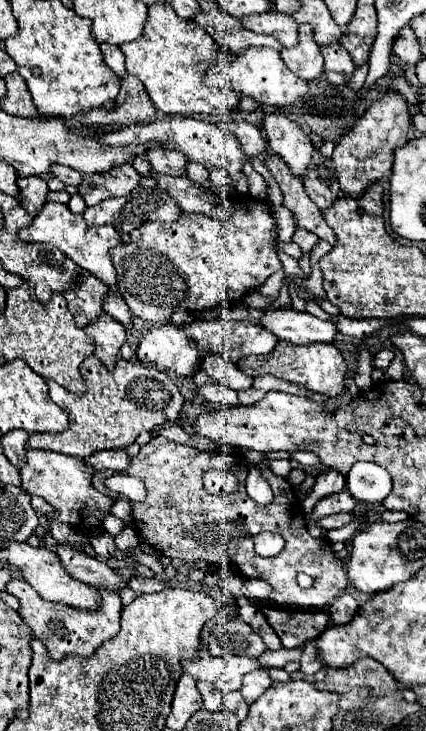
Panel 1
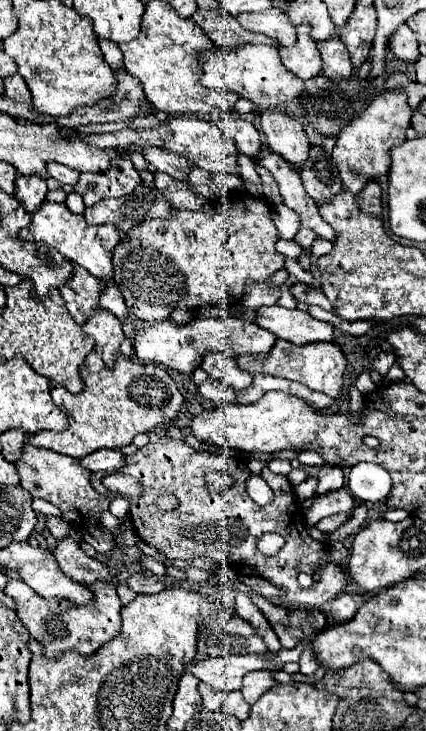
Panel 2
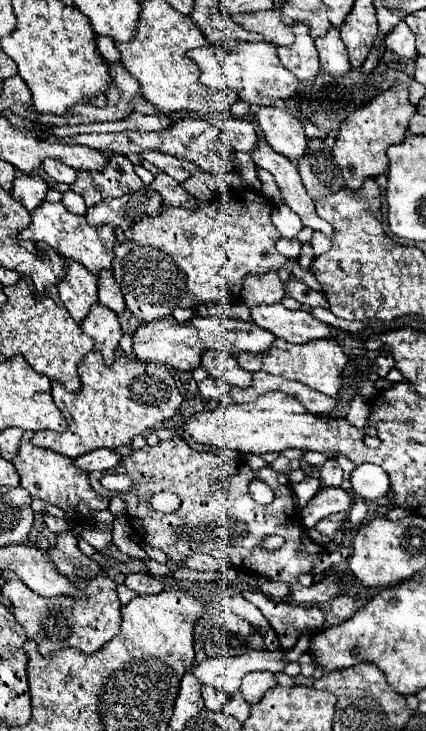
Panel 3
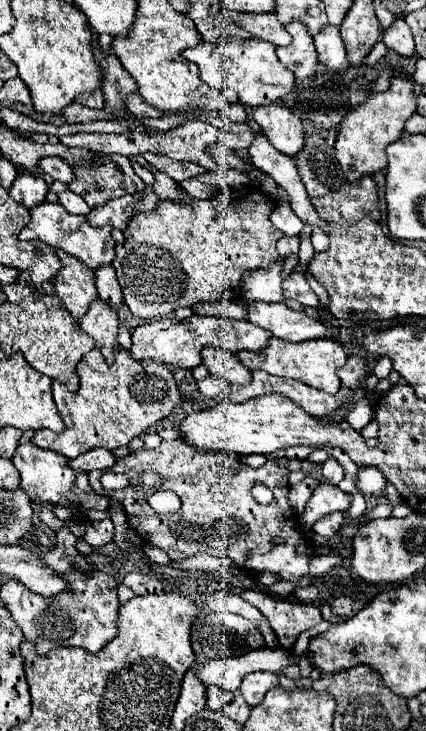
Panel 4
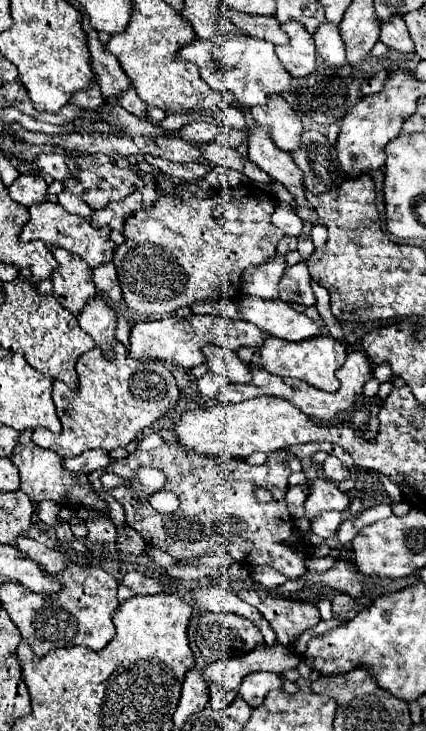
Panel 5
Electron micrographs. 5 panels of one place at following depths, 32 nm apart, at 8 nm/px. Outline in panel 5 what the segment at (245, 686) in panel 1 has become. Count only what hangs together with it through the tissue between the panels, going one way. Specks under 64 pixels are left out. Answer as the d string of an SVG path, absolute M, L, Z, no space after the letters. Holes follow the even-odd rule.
M252 672L252 676L244 678L238 692L252 708L258 708L270 690L280 690L280 688L282 688L280 676L272 672Z

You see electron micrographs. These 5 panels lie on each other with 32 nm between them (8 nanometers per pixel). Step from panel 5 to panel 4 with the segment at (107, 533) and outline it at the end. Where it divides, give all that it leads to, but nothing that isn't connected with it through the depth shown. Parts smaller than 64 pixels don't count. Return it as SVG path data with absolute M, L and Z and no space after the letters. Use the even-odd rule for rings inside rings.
M110 518L103 521L87 521L83 539L91 546L103 546L113 541L114 525Z

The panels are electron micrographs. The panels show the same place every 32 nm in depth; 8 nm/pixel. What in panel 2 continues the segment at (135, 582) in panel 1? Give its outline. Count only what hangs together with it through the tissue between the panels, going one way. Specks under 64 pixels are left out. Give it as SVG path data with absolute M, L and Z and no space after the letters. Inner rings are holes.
M134 574L126 580L126 586L132 588L136 594L158 594L164 590L164 584L156 576L144 576L144 574Z

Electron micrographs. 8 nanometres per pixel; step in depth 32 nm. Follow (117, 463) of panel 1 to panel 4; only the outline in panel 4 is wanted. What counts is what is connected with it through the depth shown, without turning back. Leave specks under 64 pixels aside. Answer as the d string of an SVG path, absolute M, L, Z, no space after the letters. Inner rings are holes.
M100 448L100 450L88 450L82 456L78 456L74 460L68 460L68 466L72 470L90 472L90 470L108 470L114 462L116 462L116 458L112 456L112 452Z

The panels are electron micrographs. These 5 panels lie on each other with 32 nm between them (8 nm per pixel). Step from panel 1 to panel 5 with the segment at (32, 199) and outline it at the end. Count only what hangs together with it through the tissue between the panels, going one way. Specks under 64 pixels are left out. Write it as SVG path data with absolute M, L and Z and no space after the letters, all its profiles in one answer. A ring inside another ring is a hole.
M20 174L12 182L8 192L10 192L10 198L16 200L18 204L32 206L36 202L44 202L46 200L46 188L48 188L48 184L44 182L44 178L32 176L32 174Z

